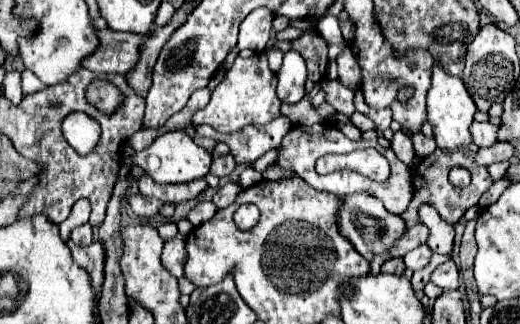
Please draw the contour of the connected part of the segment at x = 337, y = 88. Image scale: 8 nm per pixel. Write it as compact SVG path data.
M323 79L320 90L326 93L326 101L331 104L336 112L350 117L355 112L354 92L336 80Z

